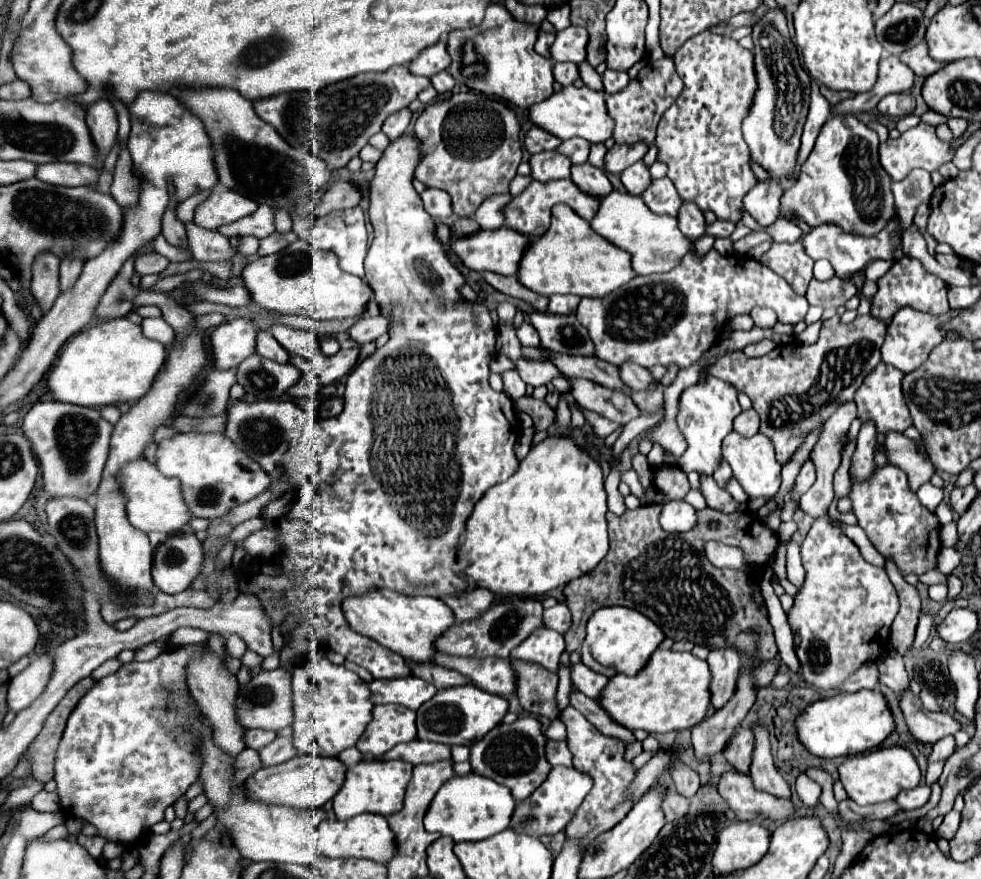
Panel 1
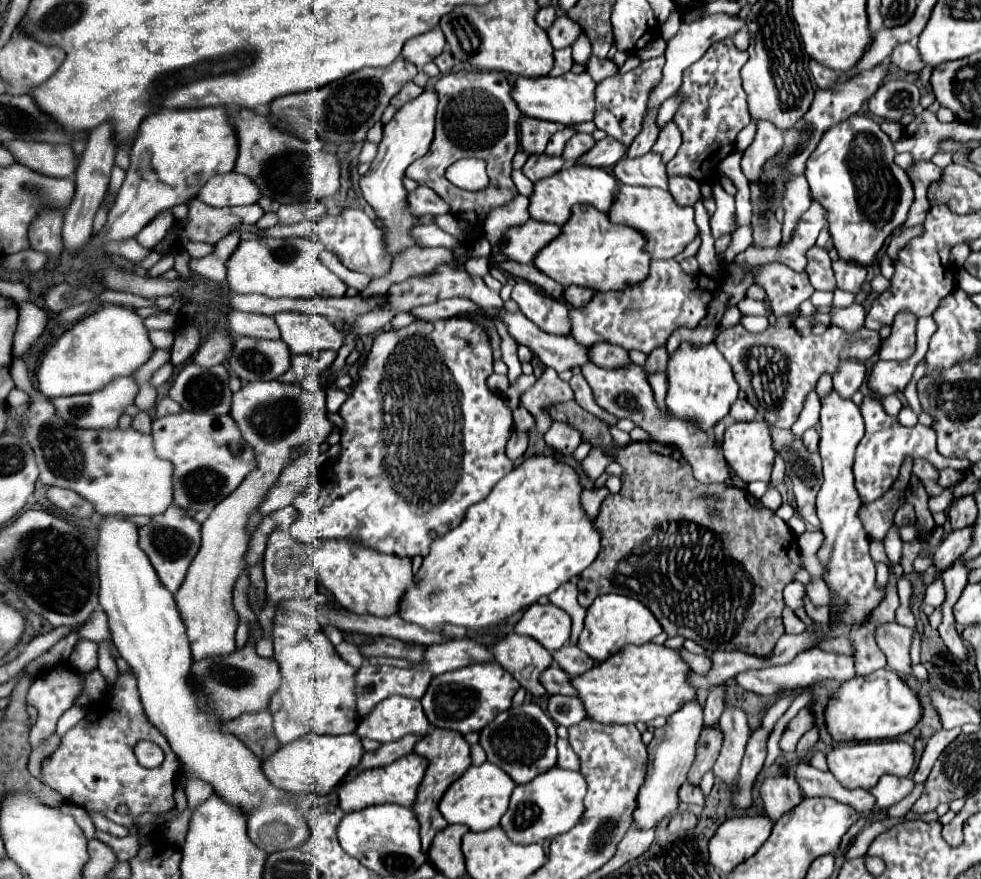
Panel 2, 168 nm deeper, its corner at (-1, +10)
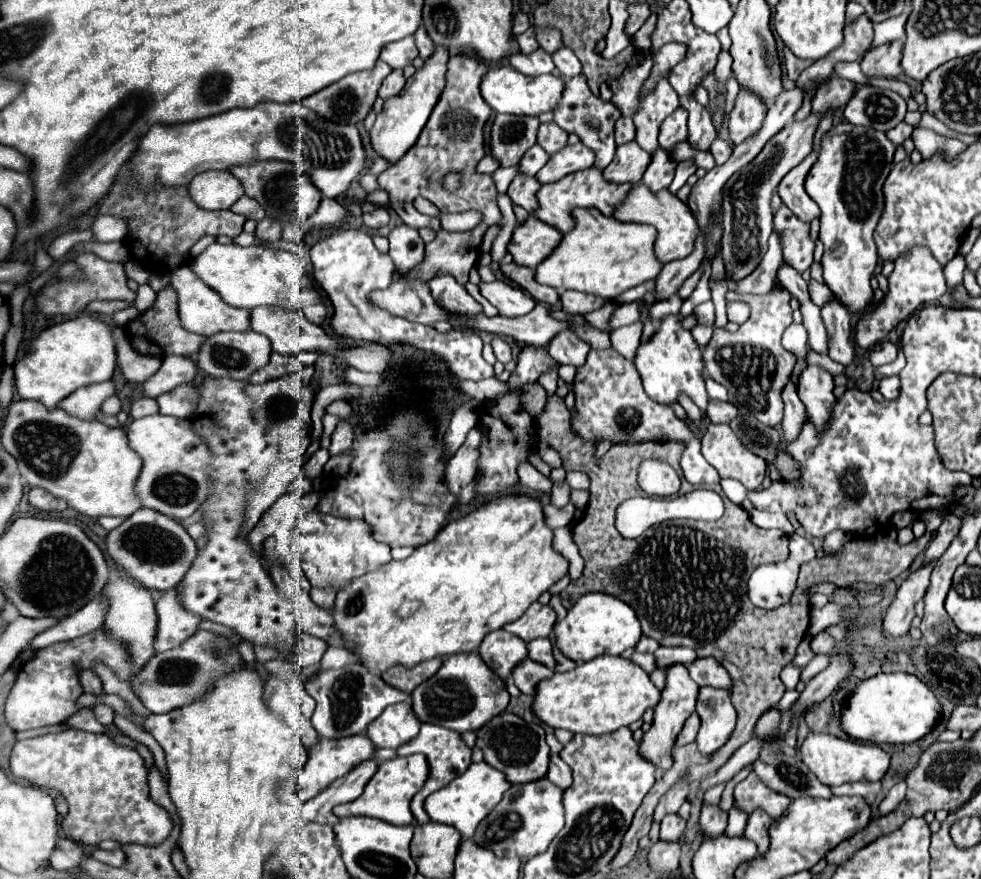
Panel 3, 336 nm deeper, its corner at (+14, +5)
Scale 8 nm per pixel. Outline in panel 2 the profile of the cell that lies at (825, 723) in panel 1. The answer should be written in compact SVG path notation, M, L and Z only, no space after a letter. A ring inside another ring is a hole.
M888 669L874 671L866 677L846 681L830 699L826 709L826 725L836 741L882 741L912 731L922 719L920 695Z

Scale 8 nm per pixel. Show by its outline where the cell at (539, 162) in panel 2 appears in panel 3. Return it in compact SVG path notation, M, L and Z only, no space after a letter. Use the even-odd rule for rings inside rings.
M517 174L509 186L509 198L513 200L513 204L523 206L527 212L537 208L537 190L541 188L539 180L535 176L527 176L527 174Z

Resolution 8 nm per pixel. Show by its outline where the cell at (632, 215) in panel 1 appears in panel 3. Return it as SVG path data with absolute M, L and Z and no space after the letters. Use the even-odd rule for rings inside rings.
M637 184L625 200L615 208L613 218L619 222L635 222L635 224L649 224L655 226L657 238L655 238L655 256L661 262L671 262L677 258L689 256L689 250L693 250L693 240L697 236L697 220L693 220L693 214L687 204L683 204L677 196L673 196L669 190L665 192L649 192L645 184Z

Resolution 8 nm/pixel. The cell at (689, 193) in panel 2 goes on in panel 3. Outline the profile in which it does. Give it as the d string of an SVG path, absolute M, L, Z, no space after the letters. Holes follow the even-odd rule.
M659 148L653 154L653 160L643 174L643 184L649 186L651 192L659 192L663 188L669 188L669 184L673 182L675 166L677 166L677 162L673 160L673 156L669 156L669 152Z

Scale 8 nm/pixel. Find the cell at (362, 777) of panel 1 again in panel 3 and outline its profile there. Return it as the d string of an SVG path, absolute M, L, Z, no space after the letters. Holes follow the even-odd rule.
M411 754L407 758L397 756L393 760L385 760L385 762L381 762L379 772L375 772L373 778L367 782L363 794L353 802L335 806L333 814L339 818L343 818L343 816L373 816L373 818L381 818L381 820L387 820L397 826L411 824L413 814L409 810L409 802L425 784L427 770L429 770L427 760L421 754Z

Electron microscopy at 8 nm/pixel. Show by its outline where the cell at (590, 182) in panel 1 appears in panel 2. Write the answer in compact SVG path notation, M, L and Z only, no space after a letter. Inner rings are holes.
M576 133L576 135L572 135L572 139L568 139L566 151L564 151L562 159L564 159L568 165L572 165L572 163L576 163L576 159L582 157L582 153L586 153L594 143L596 143L596 141L592 139L592 135L588 135L588 133Z

